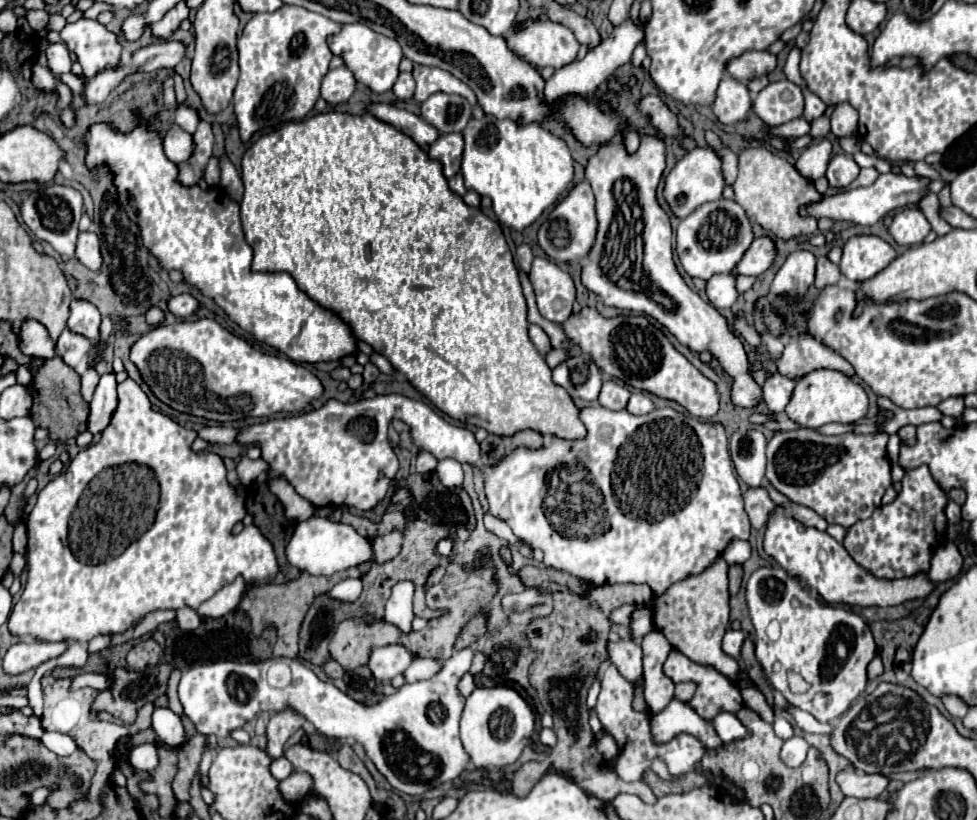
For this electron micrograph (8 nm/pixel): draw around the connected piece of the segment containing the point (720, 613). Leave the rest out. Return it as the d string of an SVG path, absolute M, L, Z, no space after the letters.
M718 558L718 562L714 562L714 566L708 566L702 574L694 574L694 578L676 582L674 586L670 586L670 590L666 590L666 594L658 594L646 604L636 604L636 606L624 604L624 606L612 610L610 622L630 630L632 612L642 606L646 606L650 610L652 626L656 630L668 630L668 636L674 638L672 642L674 642L676 650L686 654L690 660L704 664L704 666L712 666L726 678L736 680L738 662L720 650L722 636L728 628L728 612L730 612L728 564L724 558Z

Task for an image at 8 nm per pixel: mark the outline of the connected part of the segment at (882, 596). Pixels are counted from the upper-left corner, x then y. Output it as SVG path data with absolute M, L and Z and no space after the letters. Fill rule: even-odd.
M776 508L768 520L768 528L766 528L766 536L764 536L764 550L792 578L806 582L806 586L814 588L828 604L896 606L896 604L902 604L906 600L924 598L934 588L932 582L928 580L928 574L924 574L924 572L920 572L912 578L900 578L900 580L874 578L872 574L862 570L862 566L858 566L850 558L850 554L846 554L846 548L840 542L836 542L826 532L802 526L794 518L788 518L782 508ZM820 550L822 550L822 562L820 562Z

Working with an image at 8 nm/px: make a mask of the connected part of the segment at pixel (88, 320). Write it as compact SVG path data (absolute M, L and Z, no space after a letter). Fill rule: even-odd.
M72 300L70 318L68 318L68 328L72 332L78 332L78 334L86 336L88 340L98 340L100 322L102 322L102 316L94 304L90 304L86 300Z

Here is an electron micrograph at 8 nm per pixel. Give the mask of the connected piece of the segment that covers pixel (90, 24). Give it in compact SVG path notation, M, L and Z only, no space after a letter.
M80 18L74 24L66 24L60 30L60 38L66 48L78 56L86 76L94 76L106 68L116 68L120 62L122 44L98 20Z

